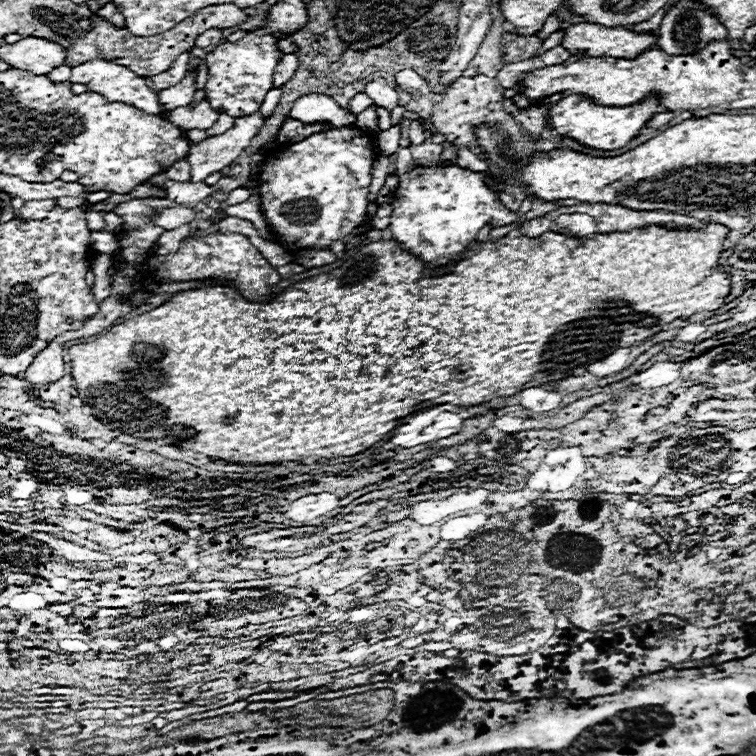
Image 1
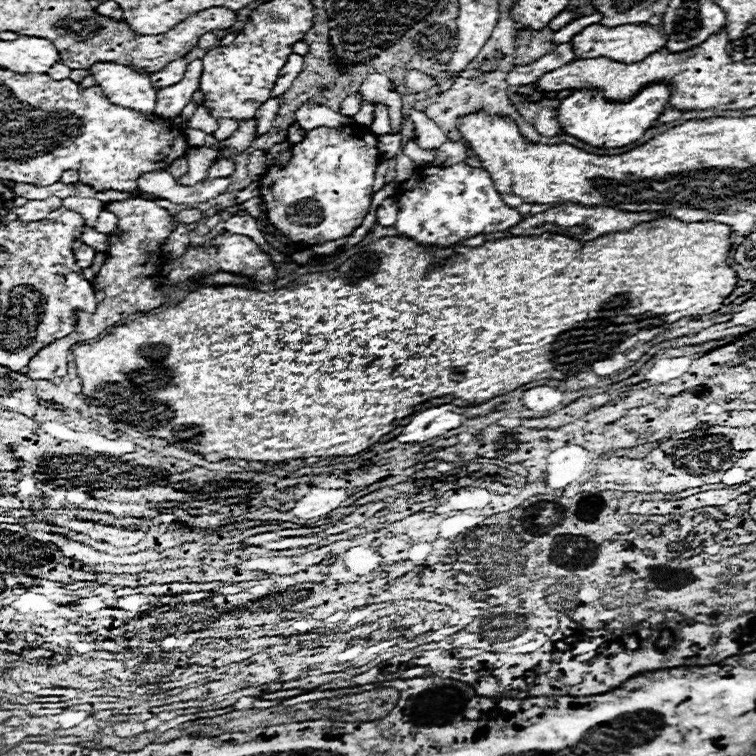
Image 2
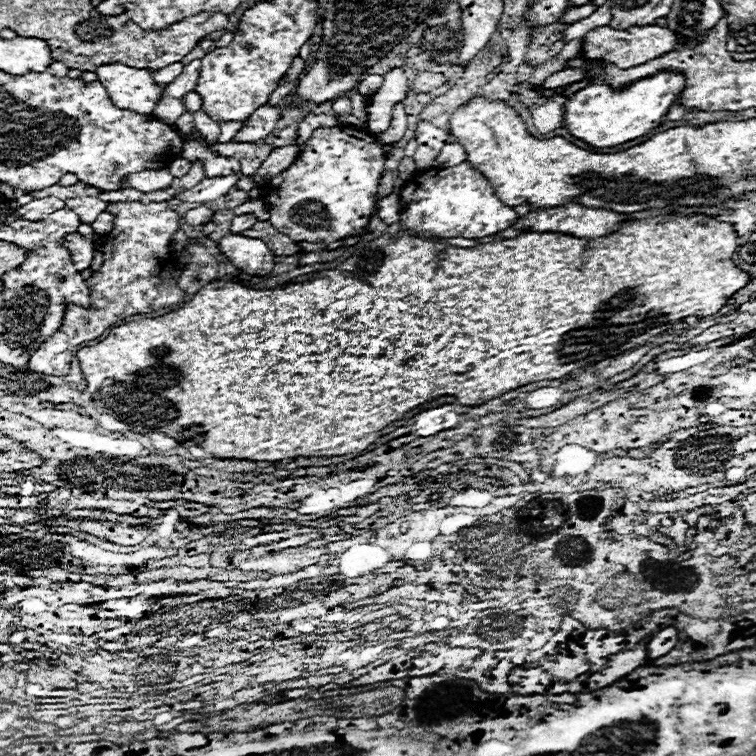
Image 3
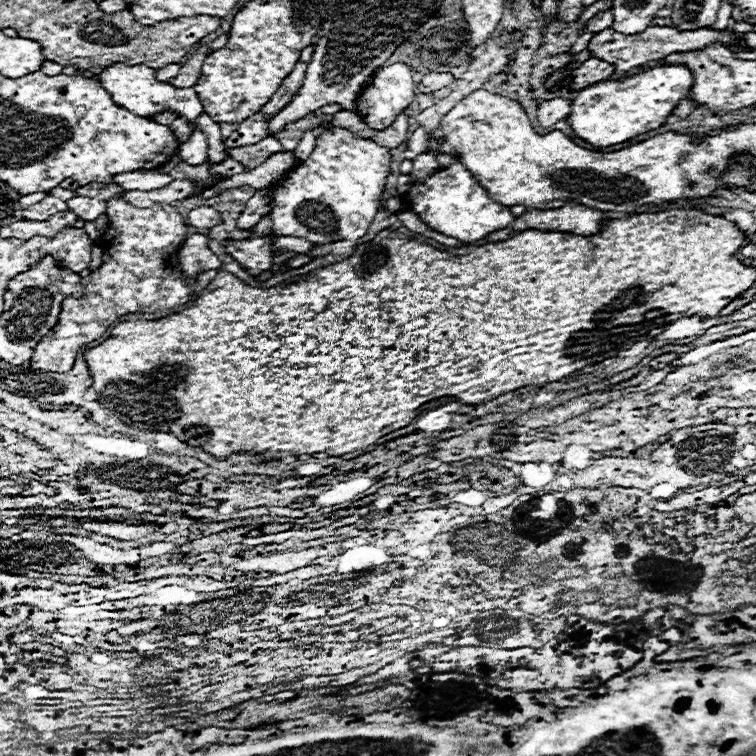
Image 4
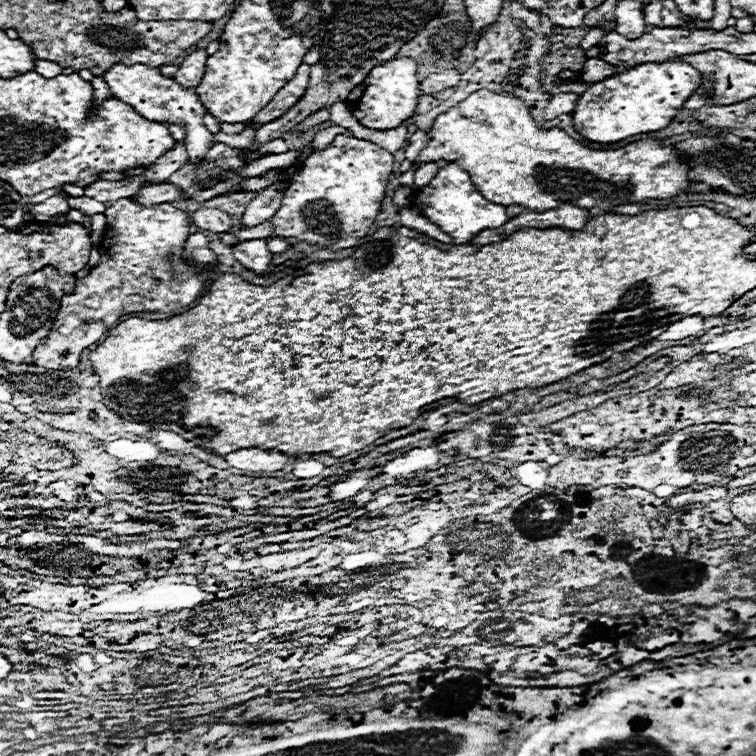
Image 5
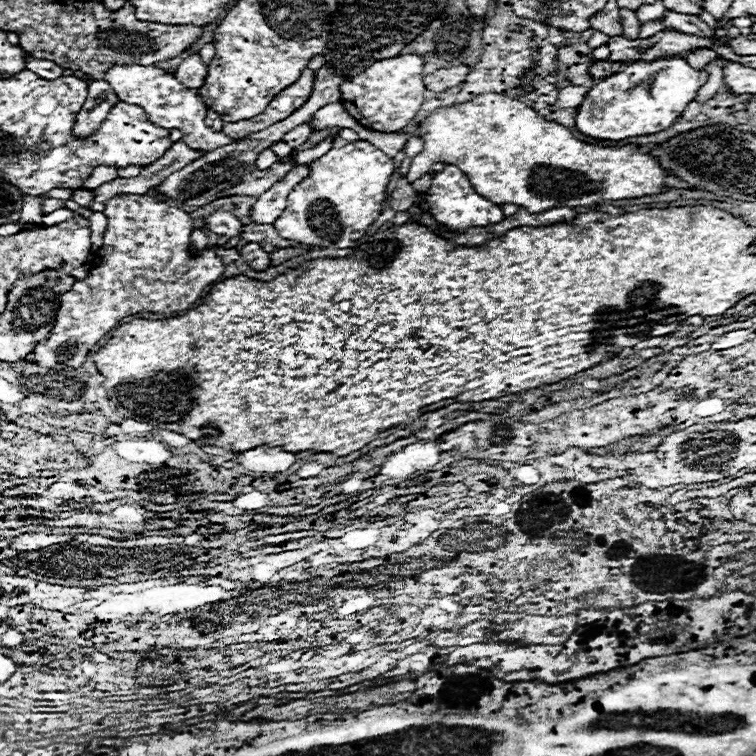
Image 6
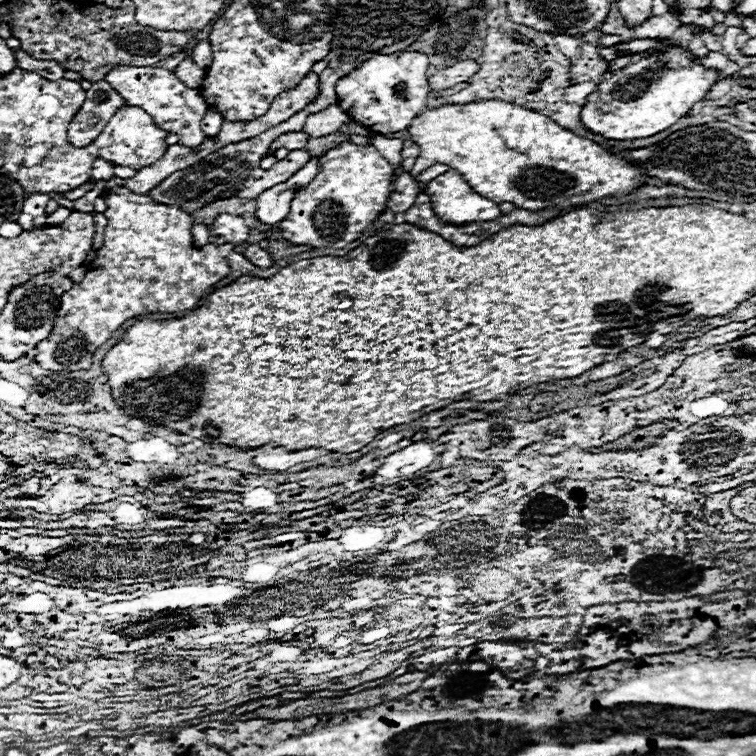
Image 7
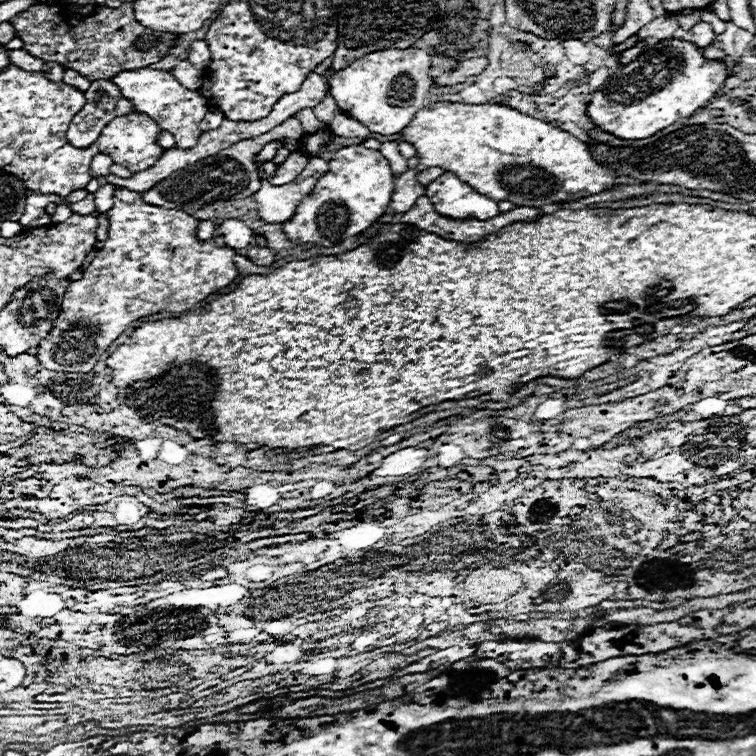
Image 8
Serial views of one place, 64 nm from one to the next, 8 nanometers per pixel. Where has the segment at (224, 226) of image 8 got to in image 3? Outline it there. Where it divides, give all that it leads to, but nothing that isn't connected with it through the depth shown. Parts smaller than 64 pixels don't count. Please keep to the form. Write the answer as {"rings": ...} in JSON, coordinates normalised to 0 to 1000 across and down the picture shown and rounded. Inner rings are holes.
{"rings":[[[262,272],[262,275],[257,275],[257,278],[249,278],[241,291],[243,291],[246,296],[251,296],[251,299],[265,299],[265,296],[272,296],[272,294],[280,291],[280,278],[275,278],[275,275],[270,275],[270,272]]]}

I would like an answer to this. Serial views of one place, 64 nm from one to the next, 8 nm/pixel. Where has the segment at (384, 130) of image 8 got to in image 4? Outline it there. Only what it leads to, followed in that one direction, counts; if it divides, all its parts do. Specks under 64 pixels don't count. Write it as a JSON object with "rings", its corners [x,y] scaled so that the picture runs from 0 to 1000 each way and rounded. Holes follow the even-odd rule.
{"rings":[[[516,85],[495,95],[495,108],[474,127],[474,151],[495,172],[519,167],[524,153],[548,130],[545,93],[537,85]]]}

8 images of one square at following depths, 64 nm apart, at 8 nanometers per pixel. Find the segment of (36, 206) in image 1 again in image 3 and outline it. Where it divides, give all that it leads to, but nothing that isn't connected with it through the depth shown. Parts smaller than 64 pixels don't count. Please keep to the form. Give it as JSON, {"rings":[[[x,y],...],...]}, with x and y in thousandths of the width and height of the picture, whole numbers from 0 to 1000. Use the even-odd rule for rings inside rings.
{"rings":[[[63,259],[63,262],[53,262],[53,265],[42,265],[34,272],[24,275],[24,286],[32,291],[56,291],[63,283],[69,283],[71,278],[85,275],[85,267],[79,262]]]}

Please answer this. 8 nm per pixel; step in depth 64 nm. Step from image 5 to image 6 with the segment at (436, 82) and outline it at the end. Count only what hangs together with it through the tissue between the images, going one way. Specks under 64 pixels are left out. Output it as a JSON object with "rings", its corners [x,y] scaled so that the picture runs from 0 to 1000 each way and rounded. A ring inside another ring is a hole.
{"rings":[[[601,87],[601,90],[585,90],[574,98],[566,98],[561,101],[561,114],[563,119],[571,119],[571,122],[587,122],[598,114],[606,114],[608,108],[614,108],[619,98],[619,90],[616,87]]]}

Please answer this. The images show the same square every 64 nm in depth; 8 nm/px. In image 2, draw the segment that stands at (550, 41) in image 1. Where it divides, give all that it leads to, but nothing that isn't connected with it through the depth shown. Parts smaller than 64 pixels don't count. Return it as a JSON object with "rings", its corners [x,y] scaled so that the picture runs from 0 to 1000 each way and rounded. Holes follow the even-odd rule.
{"rings":[[[786,16],[782,20],[770,21],[769,24],[757,28],[741,40],[733,42],[730,56],[734,60],[753,56],[757,48],[770,41],[775,34],[779,34],[780,32],[794,30],[795,25],[796,20],[790,16]]]}

